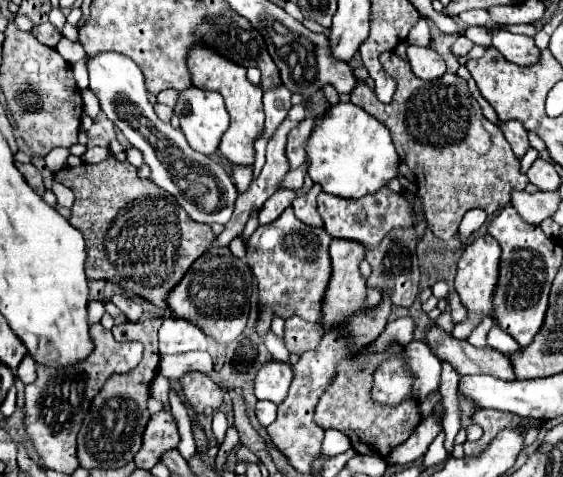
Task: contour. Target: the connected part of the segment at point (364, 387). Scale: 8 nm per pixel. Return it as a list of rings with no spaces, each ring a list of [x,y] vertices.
[[[393,344],[385,350],[385,354],[371,356],[363,364],[357,364],[353,358],[349,362],[341,362],[341,366],[337,366],[337,378],[333,378],[329,390],[325,390],[315,408],[317,426],[321,426],[323,430],[335,428],[349,436],[351,446],[357,454],[379,456],[385,460],[393,452],[393,448],[403,444],[421,422],[417,402],[403,402],[401,406],[377,406],[377,402],[369,398],[373,388],[373,370],[377,370],[377,366],[381,366],[381,362],[389,358],[389,354],[397,354],[397,350],[401,348]]]

